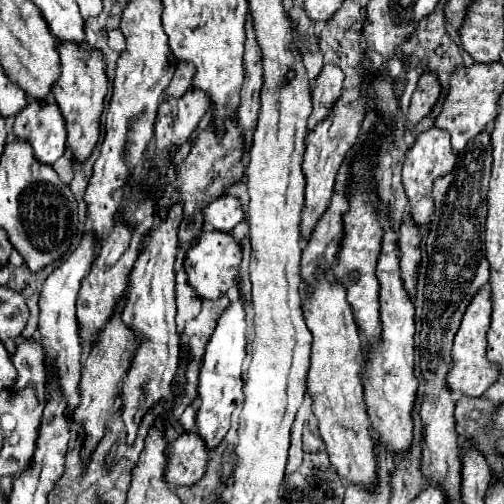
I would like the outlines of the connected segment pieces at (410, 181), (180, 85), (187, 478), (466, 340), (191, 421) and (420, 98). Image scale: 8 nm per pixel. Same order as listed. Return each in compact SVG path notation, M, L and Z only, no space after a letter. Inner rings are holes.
M437 127L421 133L417 137L415 145L407 151L405 163L403 163L403 185L405 185L409 203L413 205L413 221L417 227L427 226L430 223L433 211L435 211L435 199L431 195L433 183L435 183L435 179L447 175L451 171L451 167L455 167L455 159L457 159L457 155L451 149L447 131L441 131Z
M177 63L175 75L173 75L171 83L167 85L165 99L169 99L169 97L183 97L191 89L193 73L195 73L195 67L191 63Z
M183 433L171 443L169 459L167 483L195 485L207 471L209 451L197 433Z
M481 287L475 295L475 299L469 303L463 319L461 319L461 327L455 335L455 345L453 345L453 363L447 375L447 383L453 391L461 391L463 395L471 395L471 397L479 397L483 395L497 379L499 379L499 367L495 367L495 363L491 363L485 355L485 347L487 347L487 327L491 321L491 297L489 297L489 289Z
M197 399L181 415L181 425L183 425L185 431L193 431L193 427L195 427L195 411L197 411Z
M431 71L423 73L417 83L417 89L411 97L411 105L409 105L409 113L407 113L409 123L417 125L419 121L423 121L431 113L431 109L435 107L439 97L441 97L441 83L439 83L437 75L431 75Z

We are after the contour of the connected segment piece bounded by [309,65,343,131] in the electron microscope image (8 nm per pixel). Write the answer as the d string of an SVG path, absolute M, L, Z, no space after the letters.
M325 65L315 89L311 91L313 97L313 113L309 117L309 131L317 127L327 115L331 113L331 107L337 103L341 95L341 85L343 85L343 71L335 65Z

